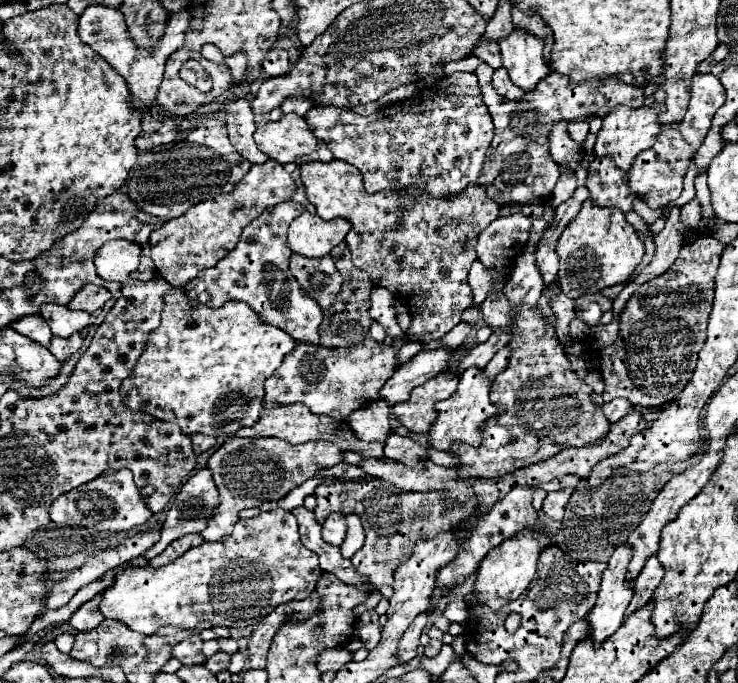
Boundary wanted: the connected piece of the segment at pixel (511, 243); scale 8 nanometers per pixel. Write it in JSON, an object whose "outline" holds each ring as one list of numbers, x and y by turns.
{"outline":[[522,212,496,218,478,236,478,260,486,266,504,266,510,258,522,252,522,246,518,244,526,244,530,228,532,220]]}

